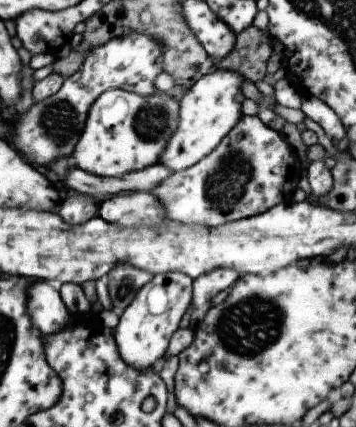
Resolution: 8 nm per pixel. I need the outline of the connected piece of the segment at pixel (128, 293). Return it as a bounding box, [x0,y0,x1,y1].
[107,263,153,309]

